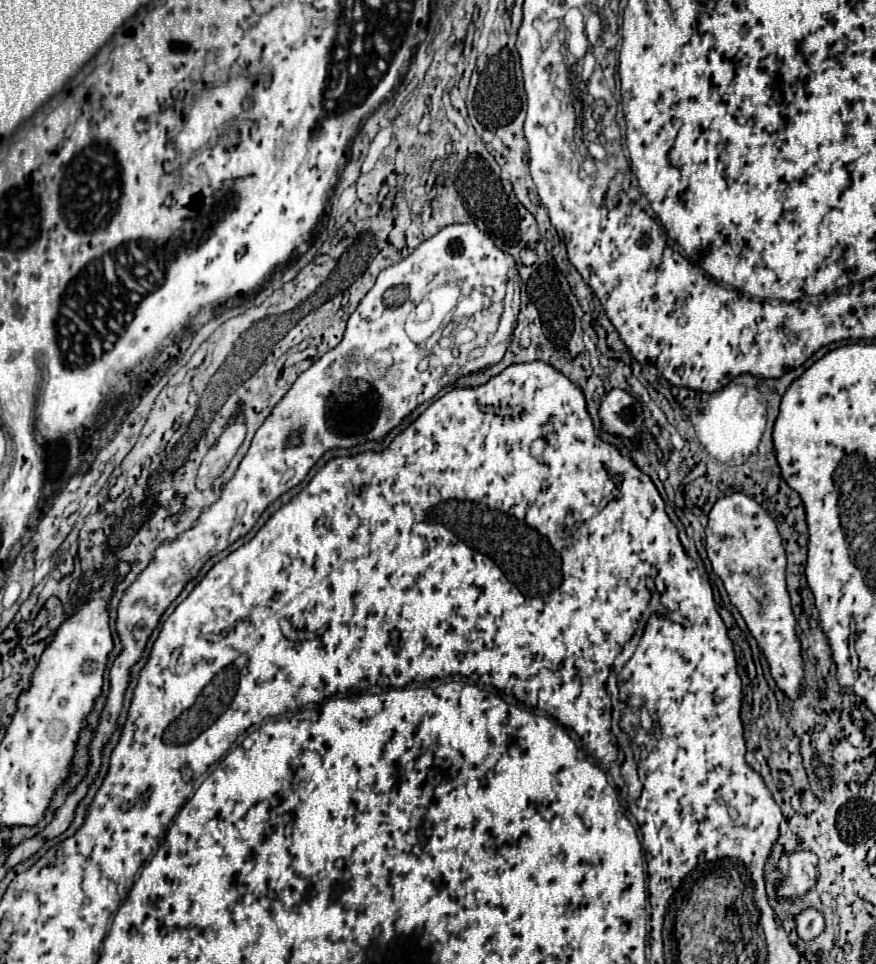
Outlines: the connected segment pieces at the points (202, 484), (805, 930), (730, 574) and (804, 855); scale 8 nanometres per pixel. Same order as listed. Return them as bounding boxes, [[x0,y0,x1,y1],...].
[[197,421,245,489],[795,907,825,941],[705,493,803,699],[777,851,817,899]]

